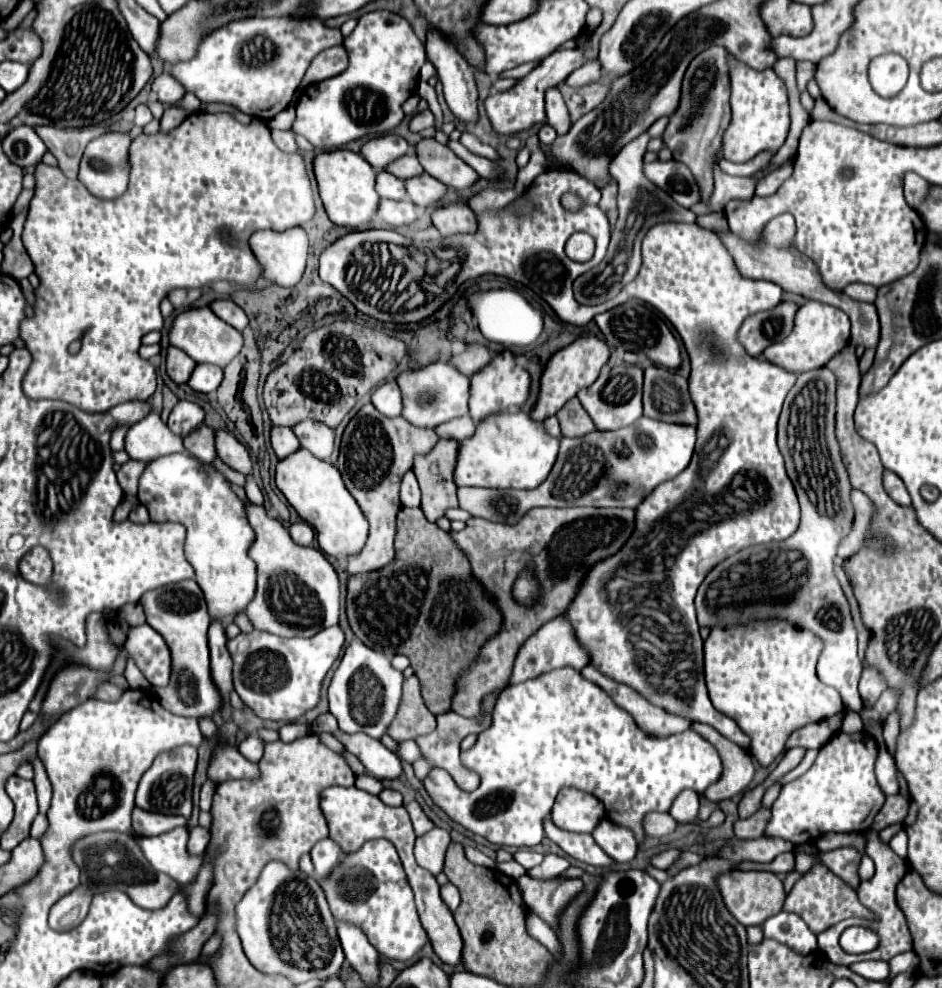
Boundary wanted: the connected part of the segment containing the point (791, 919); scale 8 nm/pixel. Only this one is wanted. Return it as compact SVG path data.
M782 911L776 917L770 917L762 927L764 927L764 937L776 939L802 955L808 955L816 949L816 935L794 913Z

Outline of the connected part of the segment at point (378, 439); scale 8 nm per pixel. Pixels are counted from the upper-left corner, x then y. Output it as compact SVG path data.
M366 403L346 425L340 455L338 455L338 471L344 479L346 489L356 499L358 507L368 519L370 531L366 545L358 555L348 559L348 573L358 575L364 571L376 571L386 567L394 559L394 533L396 533L396 513L400 511L400 481L402 475L412 469L414 455L426 455L438 441L434 429L422 429L408 423L404 417L390 419L376 411L372 403Z

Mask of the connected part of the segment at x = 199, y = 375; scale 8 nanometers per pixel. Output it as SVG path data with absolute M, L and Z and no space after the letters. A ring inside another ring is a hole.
M208 363L196 365L194 375L190 375L188 379L188 385L200 393L214 393L220 383L222 383L222 369Z

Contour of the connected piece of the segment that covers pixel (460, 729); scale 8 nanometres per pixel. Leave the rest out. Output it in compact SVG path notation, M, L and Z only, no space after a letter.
M498 689L498 691L492 693L492 695L488 695L488 697L482 701L482 715L480 715L480 717L466 719L466 717L460 717L460 715L456 715L456 713L452 713L452 711L446 713L446 715L438 715L438 717L436 717L436 719L438 719L438 727L436 727L430 735L422 735L420 739L416 739L416 743L420 745L420 759L416 759L416 761L412 763L412 769L414 769L414 775L416 775L418 779L424 779L424 777L428 775L428 769L434 765L434 767L446 769L446 771L452 775L452 779L458 783L460 789L464 789L464 791L474 791L474 789L478 787L478 783L480 783L478 773L466 769L466 767L462 765L462 761L460 761L460 741L462 741L466 735L470 735L470 733L476 733L476 735L478 735L478 733L482 733L486 727L490 727L490 723L492 723L492 709L494 709L494 703L496 703L500 691L502 691L502 689Z

